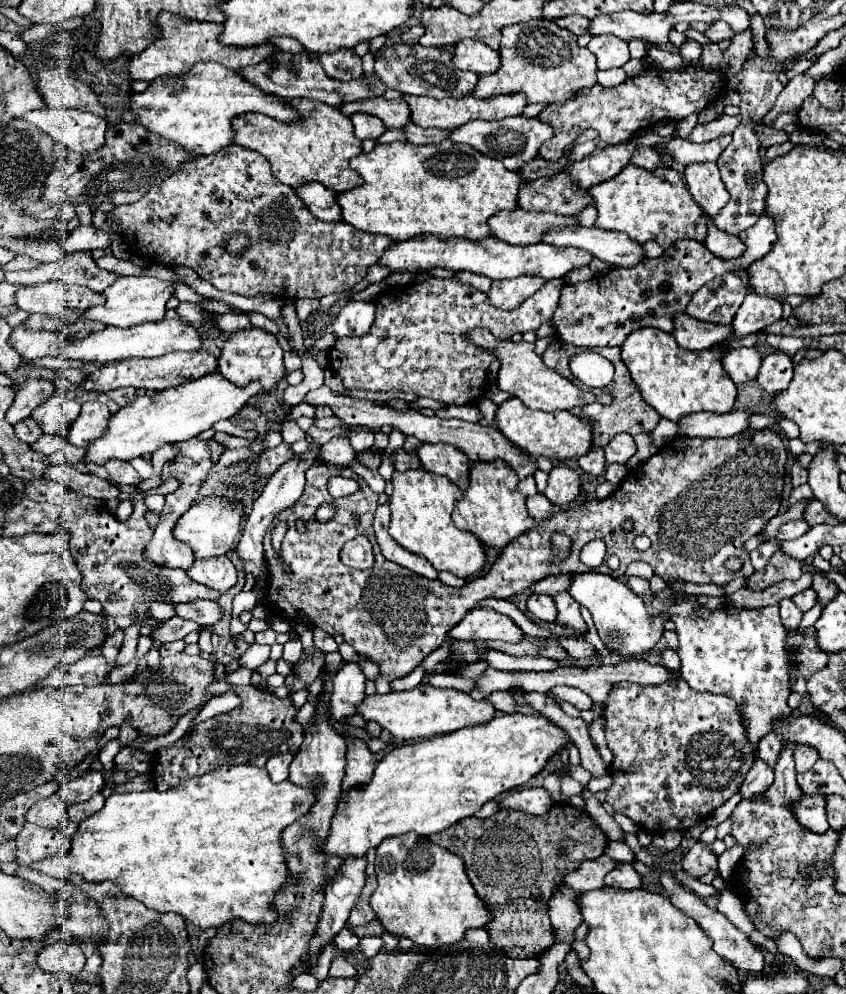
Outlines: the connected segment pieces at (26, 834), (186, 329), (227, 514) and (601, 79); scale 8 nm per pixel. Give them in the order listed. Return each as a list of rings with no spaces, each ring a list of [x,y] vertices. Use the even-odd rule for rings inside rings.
[[[24,823],[22,831],[16,835],[16,857],[18,861],[28,867],[36,861],[42,861],[52,855],[66,853],[70,843],[58,829],[44,829],[32,823]]]
[[[164,319],[158,323],[144,323],[128,329],[120,327],[106,327],[102,331],[96,331],[88,335],[82,341],[70,343],[64,341],[64,357],[78,359],[78,361],[96,361],[96,363],[112,363],[112,361],[124,361],[128,357],[160,357],[168,351],[198,351],[202,347],[202,333],[182,319]]]
[[[218,495],[202,497],[180,517],[180,521],[176,523],[176,529],[174,529],[174,537],[178,541],[190,543],[196,559],[226,555],[234,547],[234,543],[240,535],[242,515],[244,515],[244,505],[240,501],[232,501],[228,497],[218,497]]]
[[[610,69],[610,71],[598,71],[598,83],[604,87],[620,85],[626,81],[626,73],[622,69]]]

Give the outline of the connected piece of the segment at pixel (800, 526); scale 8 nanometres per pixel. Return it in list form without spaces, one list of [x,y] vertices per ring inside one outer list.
[[[788,521],[788,523],[784,523],[784,525],[778,529],[776,539],[778,539],[778,541],[796,539],[796,537],[804,535],[808,529],[810,529],[810,525],[808,525],[806,521]]]

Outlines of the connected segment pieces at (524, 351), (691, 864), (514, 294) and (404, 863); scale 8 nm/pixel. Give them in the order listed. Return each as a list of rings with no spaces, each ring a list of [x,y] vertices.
[[[474,329],[468,333],[468,341],[482,345],[484,349],[492,351],[500,359],[500,371],[498,371],[498,387],[502,391],[508,391],[514,397],[520,397],[526,407],[540,409],[540,411],[558,411],[558,409],[572,409],[572,407],[584,407],[588,403],[594,403],[592,393],[578,389],[570,379],[562,377],[560,373],[546,367],[540,355],[534,351],[534,343],[512,343],[512,341],[498,341],[490,337],[486,329]]]
[[[696,843],[682,859],[682,871],[686,871],[690,877],[700,879],[702,875],[716,871],[718,873],[718,863],[716,863],[716,855],[712,853],[710,847],[704,847],[700,843]]]
[[[520,275],[514,279],[500,279],[500,281],[492,281],[488,297],[494,305],[500,305],[500,309],[514,309],[514,305],[520,305],[524,297],[530,297],[544,283],[546,279],[538,275]]]
[[[418,833],[384,839],[376,851],[376,875],[378,887],[372,893],[370,905],[378,921],[388,933],[412,939],[418,947],[458,943],[468,929],[486,927],[492,919],[486,903],[476,895],[460,857]]]

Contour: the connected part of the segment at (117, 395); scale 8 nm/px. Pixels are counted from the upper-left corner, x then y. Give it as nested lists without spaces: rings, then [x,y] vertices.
[[[126,387],[126,389],[118,389],[118,391],[110,391],[110,393],[106,393],[110,399],[114,399],[116,403],[120,403],[120,405],[126,405],[128,401],[132,401],[134,399],[134,389],[132,387]]]

